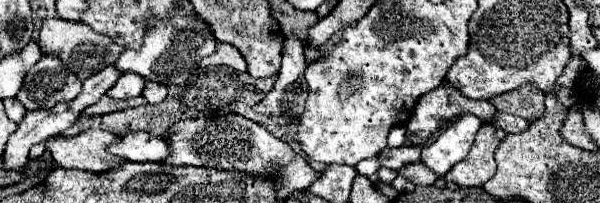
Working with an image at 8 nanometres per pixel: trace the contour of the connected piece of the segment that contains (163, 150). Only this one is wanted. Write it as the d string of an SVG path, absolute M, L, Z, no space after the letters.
M132 132L122 136L118 144L112 144L110 152L132 162L162 162L170 156L172 148L168 140L160 136L148 132Z

